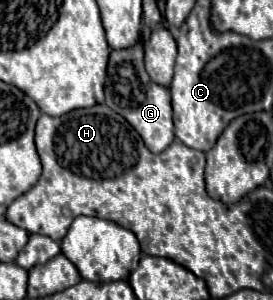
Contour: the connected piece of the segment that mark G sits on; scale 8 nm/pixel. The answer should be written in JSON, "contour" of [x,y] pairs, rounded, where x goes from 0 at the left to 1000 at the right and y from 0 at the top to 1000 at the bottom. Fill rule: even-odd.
{"contour":[[[516,133],[451,167],[407,167],[392,213],[392,267],[385,267],[385,347],[443,380],[524,460],[531,487],[582,513],[634,467],[634,400],[626,400],[626,320],[604,287],[553,273],[524,213],[524,147]]]}

